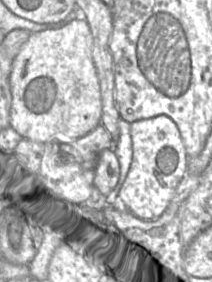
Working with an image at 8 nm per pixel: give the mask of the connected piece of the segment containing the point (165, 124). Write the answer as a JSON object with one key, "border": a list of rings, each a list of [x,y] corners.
{"border":[[[166,115],[132,122],[130,134],[132,162],[119,190],[118,199],[135,217],[154,221],[163,214],[174,197],[176,188],[187,171],[189,158],[176,123]]]}

